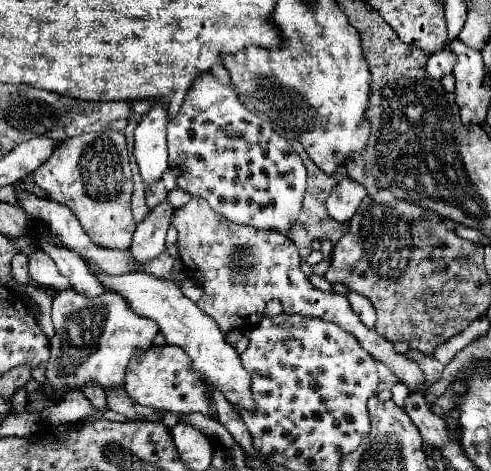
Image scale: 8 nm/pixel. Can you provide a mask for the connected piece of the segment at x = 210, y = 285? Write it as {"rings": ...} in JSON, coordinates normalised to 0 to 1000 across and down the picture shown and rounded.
{"rings":[[[391,420],[379,437],[358,442],[350,480],[363,488],[367,548],[379,565],[379,582],[415,616],[403,654],[432,671],[456,709],[477,696],[513,701],[534,679],[542,645],[550,637],[570,637],[582,667],[635,671],[688,688],[717,709],[758,760],[782,769],[811,807],[835,824],[835,832],[868,832],[872,820],[859,781],[827,752],[811,752],[798,726],[782,722],[782,713],[745,696],[721,667],[705,628],[635,611],[611,569],[615,552],[607,527],[587,501],[558,488],[473,476],[456,467],[456,459],[432,450],[428,433],[407,420]]]}

